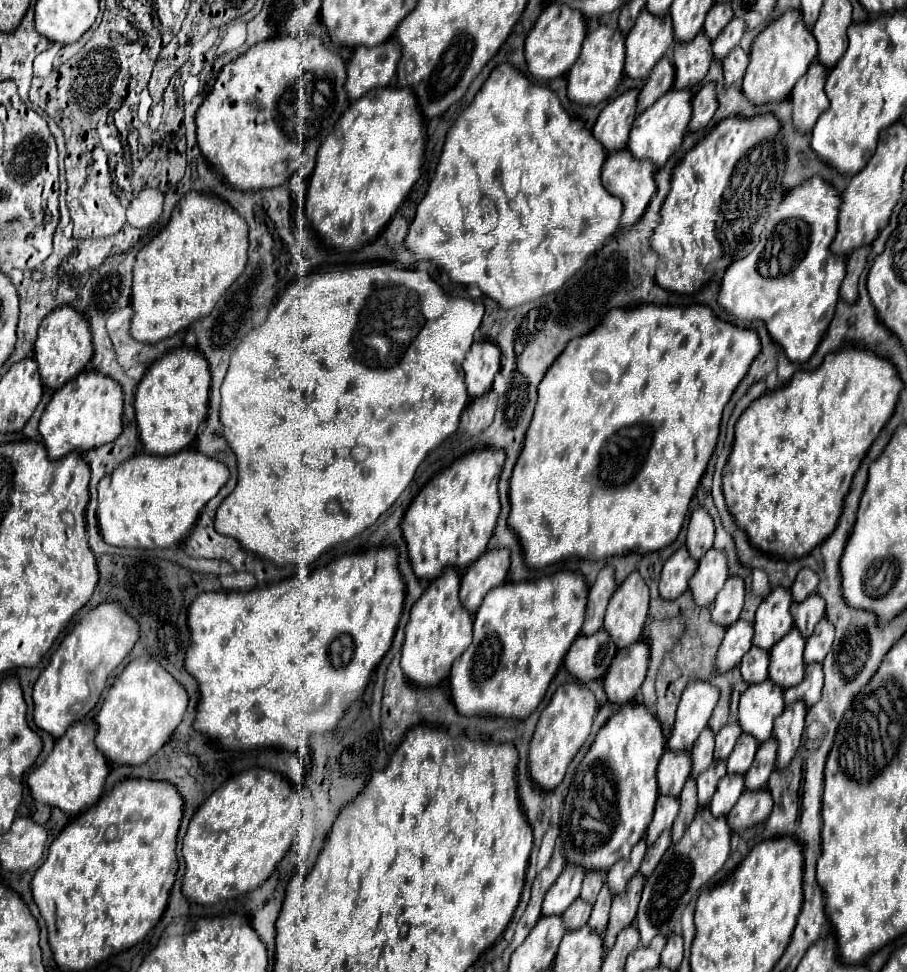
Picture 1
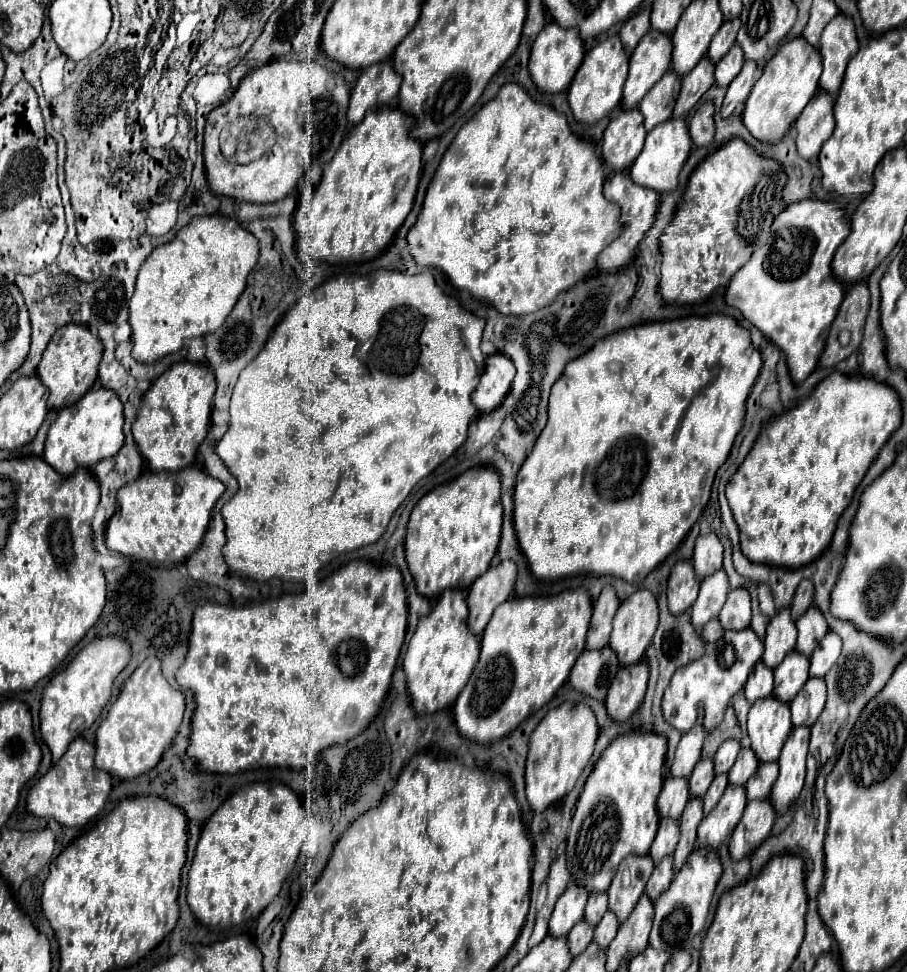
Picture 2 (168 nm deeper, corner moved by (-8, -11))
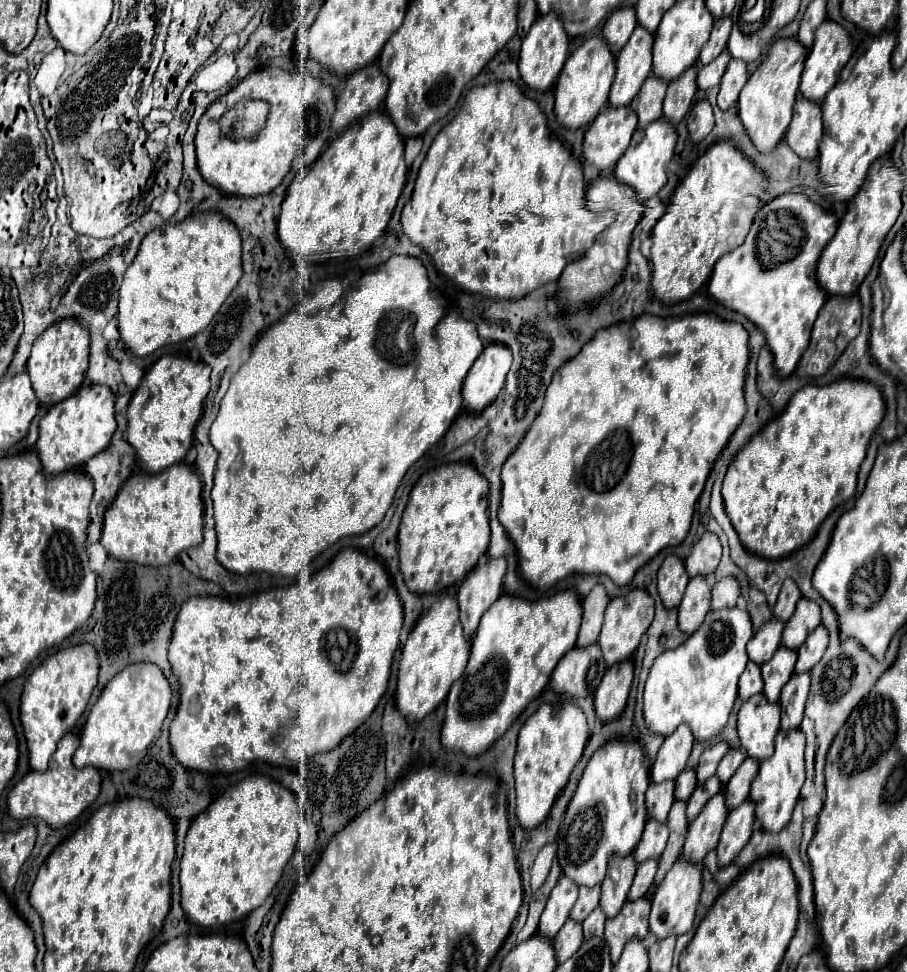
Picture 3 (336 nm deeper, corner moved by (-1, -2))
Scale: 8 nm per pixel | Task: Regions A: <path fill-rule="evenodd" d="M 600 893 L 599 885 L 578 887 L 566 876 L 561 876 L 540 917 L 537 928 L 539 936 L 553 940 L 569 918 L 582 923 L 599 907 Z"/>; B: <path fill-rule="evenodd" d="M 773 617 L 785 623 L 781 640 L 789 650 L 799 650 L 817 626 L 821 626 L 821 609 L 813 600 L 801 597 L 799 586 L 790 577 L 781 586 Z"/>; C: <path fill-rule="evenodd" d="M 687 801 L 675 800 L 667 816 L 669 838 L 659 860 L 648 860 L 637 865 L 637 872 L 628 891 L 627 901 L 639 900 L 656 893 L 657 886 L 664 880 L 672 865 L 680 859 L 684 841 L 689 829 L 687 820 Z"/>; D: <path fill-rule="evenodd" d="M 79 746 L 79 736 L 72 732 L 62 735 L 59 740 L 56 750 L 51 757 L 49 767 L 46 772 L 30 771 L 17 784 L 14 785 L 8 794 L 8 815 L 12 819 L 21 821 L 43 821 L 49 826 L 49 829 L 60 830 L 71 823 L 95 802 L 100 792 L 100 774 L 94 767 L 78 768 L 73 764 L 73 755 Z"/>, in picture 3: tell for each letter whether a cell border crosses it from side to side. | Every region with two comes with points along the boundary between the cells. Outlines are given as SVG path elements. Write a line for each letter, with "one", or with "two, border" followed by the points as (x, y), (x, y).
A: two, border (579, 887), (577, 897), (569, 912), (569, 917)
B: two, border (801, 597), (795, 603), (795, 609), (785, 623)
C: two, border (657, 860), (654, 877), (646, 893), (647, 896)
D: one

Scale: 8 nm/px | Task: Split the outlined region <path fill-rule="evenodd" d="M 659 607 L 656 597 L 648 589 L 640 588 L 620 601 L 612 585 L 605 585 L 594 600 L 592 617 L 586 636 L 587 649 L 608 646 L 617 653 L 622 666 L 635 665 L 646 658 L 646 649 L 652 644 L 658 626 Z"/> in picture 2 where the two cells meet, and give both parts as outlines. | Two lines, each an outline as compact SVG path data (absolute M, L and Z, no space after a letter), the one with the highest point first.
M605 585L594 600L592 617L586 636L587 649L603 649L608 646L612 631L612 621L619 609L620 600L612 585Z
M640 588L622 600L612 621L612 631L608 647L611 647L622 666L635 665L646 658L646 649L652 644L658 626L659 607L656 597L648 589Z

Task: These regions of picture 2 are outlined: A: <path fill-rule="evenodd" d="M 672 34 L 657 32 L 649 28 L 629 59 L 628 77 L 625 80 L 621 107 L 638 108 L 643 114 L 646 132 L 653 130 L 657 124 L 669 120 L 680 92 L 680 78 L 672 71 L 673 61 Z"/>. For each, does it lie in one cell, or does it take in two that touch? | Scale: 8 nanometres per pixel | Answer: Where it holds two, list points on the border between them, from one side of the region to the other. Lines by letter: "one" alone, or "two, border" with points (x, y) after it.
A: two, border (670, 69), (644, 94), (637, 105), (638, 107)

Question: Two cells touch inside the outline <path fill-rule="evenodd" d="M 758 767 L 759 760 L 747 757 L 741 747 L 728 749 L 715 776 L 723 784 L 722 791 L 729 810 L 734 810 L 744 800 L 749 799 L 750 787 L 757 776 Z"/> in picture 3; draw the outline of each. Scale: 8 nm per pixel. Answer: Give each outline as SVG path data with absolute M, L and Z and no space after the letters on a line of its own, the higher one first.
M731 747L719 763L715 776L718 777L723 785L726 785L735 772L738 771L738 768L741 767L745 758L747 758L745 750L741 749L741 747L737 749Z
M745 758L730 781L723 785L722 791L725 794L725 802L729 810L734 810L744 800L749 799L750 787L753 784L754 777L757 776L758 767L759 760Z

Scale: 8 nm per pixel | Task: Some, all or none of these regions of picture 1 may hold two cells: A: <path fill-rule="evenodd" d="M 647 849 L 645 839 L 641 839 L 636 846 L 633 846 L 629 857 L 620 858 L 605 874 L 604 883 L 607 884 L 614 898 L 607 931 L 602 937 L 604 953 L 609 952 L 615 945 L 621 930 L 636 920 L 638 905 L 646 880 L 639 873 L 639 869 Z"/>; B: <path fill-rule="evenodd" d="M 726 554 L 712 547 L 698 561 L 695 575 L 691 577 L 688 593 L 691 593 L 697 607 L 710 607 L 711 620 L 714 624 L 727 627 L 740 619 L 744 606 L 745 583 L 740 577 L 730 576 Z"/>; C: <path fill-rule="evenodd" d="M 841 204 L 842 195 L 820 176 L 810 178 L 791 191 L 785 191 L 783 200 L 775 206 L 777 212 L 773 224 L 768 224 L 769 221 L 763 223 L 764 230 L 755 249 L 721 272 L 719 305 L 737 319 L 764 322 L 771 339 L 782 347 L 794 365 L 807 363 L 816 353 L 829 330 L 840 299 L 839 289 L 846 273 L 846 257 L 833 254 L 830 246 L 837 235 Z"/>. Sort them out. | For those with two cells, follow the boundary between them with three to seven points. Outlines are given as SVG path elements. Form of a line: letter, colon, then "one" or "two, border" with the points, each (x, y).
A: two, border (638, 873), (627, 883), (627, 888), (624, 892), (614, 897)
B: two, border (730, 576), (717, 592), (710, 607)
C: one

